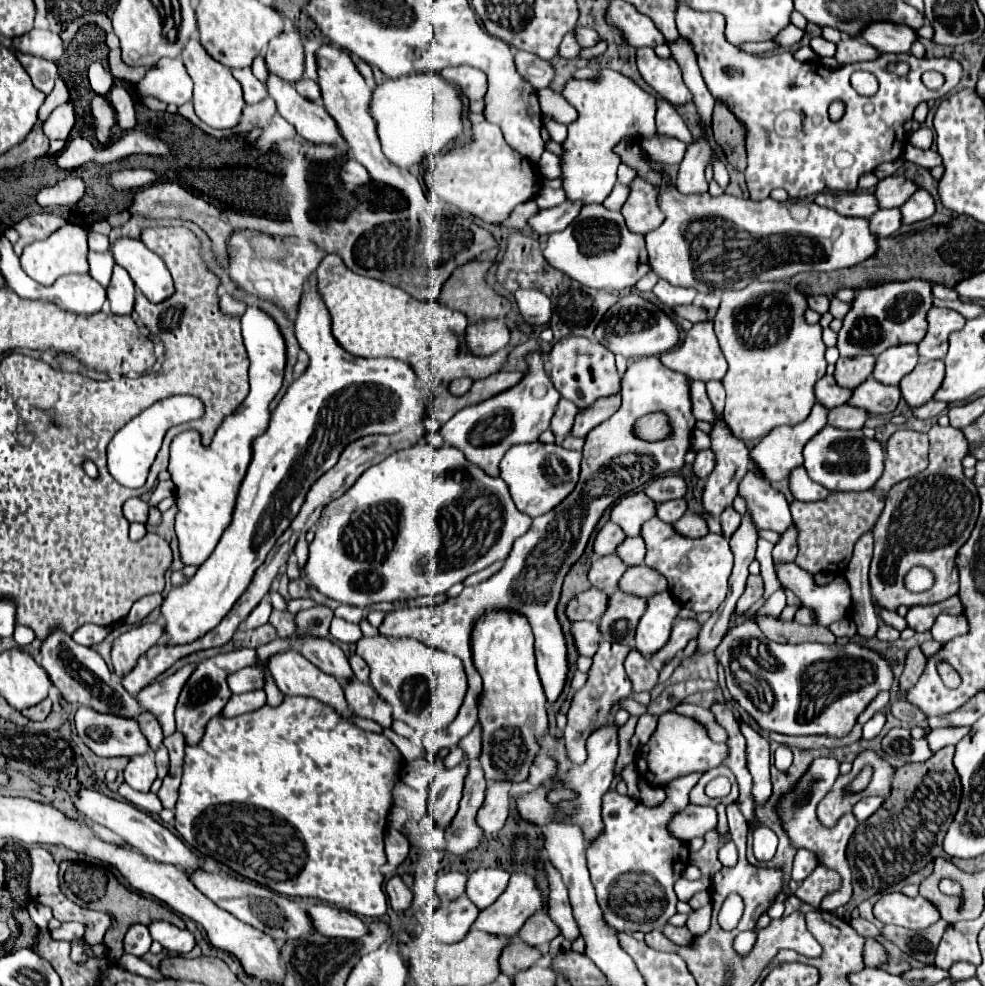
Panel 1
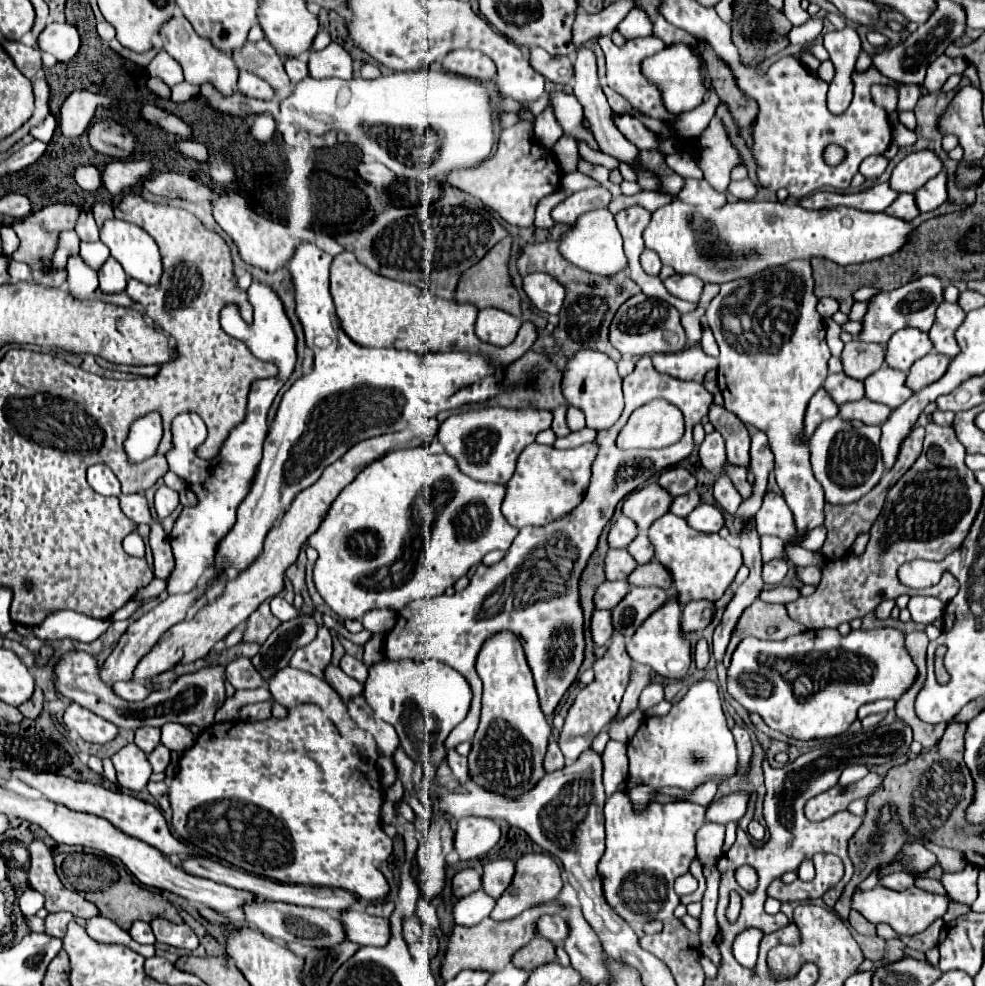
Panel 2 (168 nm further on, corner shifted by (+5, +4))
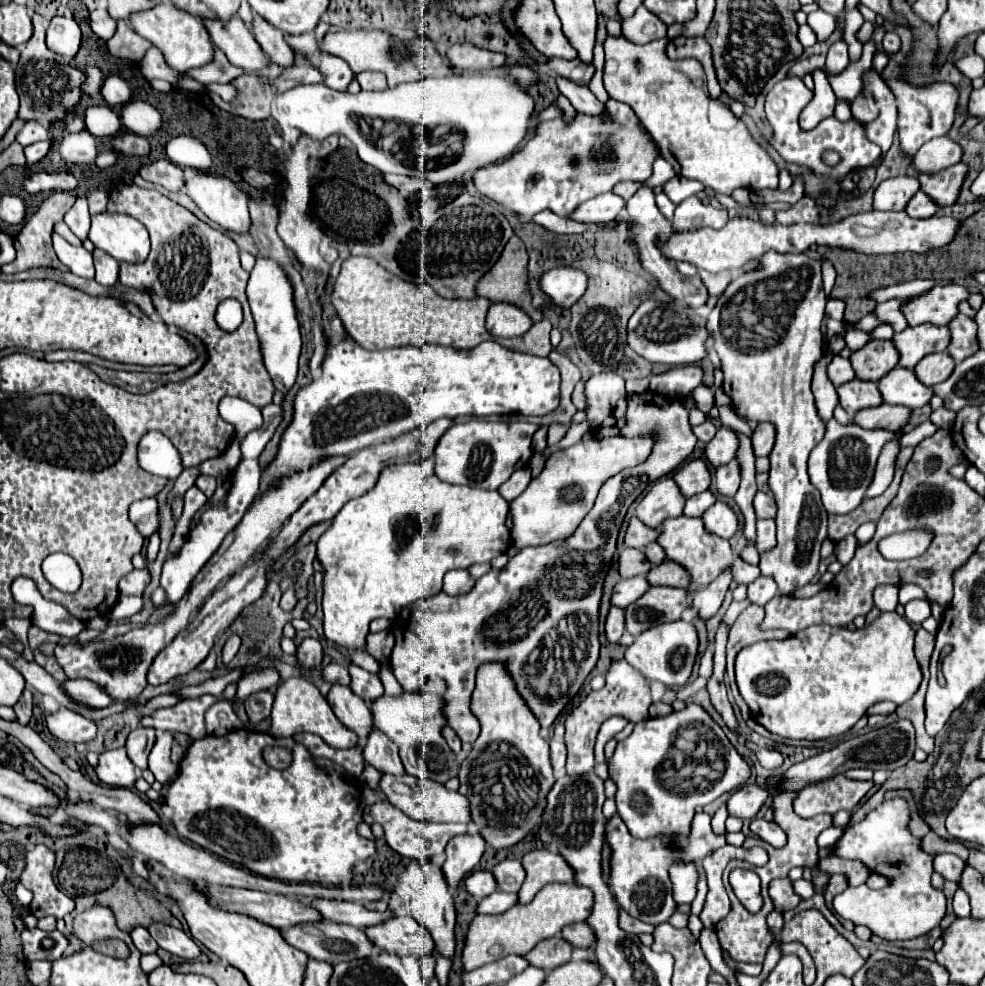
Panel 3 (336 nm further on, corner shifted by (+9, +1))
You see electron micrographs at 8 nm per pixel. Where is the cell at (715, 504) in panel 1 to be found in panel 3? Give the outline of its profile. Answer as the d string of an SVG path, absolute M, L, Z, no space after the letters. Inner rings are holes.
M757 491L757 493L755 493L753 507L755 507L755 513L757 513L757 517L759 517L759 519L775 517L775 513L777 513L775 499L773 499L773 497L769 497L769 495L767 495L767 493L763 493L763 491Z

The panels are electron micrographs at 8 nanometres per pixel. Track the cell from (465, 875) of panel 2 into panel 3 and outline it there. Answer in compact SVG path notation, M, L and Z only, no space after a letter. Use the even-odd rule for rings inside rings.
M473 871L465 877L465 889L479 901L495 891L495 879L491 877L491 871Z

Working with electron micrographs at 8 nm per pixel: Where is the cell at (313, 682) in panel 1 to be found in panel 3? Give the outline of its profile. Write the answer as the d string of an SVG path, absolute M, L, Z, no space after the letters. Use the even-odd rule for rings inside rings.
M289 677L289 679L281 681L281 685L275 691L271 719L273 719L271 735L275 735L275 737L289 737L299 731L309 731L309 733L319 735L327 745L331 745L335 749L353 749L361 743L357 733L353 733L351 729L343 727L343 723L339 723L331 705L319 693L319 689L303 677Z

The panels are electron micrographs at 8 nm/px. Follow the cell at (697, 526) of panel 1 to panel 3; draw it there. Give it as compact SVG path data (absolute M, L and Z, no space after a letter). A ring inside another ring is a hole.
M717 501L715 505L711 505L701 515L701 519L703 519L703 525L709 533L719 535L723 539L729 539L737 531L737 517L735 517L733 509L723 501Z

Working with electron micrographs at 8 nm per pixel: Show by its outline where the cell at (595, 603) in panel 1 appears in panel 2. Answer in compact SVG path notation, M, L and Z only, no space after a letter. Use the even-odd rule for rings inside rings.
M617 580L617 582L603 582L597 588L595 594L595 606L597 610L613 610L629 592L629 582L627 580Z

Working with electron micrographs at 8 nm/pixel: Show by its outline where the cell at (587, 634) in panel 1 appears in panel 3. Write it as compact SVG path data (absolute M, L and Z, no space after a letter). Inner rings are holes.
M611 607L605 619L605 637L609 643L617 643L619 637L623 635L623 609Z

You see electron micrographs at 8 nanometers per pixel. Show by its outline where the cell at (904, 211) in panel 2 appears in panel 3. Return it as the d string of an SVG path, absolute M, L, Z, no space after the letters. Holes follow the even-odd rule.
M917 191L913 195L913 199L907 203L905 211L911 213L911 217L917 217L917 219L925 219L925 217L933 217L937 213L937 205L923 193L923 191Z

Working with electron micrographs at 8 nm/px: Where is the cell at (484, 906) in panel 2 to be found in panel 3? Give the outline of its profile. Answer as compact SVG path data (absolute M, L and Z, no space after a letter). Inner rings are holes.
M491 893L489 897L483 897L479 903L477 903L477 909L475 913L477 915L497 915L497 913L503 913L507 909L511 909L515 905L515 895L513 893Z

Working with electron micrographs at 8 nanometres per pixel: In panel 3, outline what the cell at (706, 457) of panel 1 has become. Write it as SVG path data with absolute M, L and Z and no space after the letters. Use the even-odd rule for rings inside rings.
M721 427L717 435L705 445L705 457L713 467L719 467L735 457L735 449L737 449L735 433L727 427Z

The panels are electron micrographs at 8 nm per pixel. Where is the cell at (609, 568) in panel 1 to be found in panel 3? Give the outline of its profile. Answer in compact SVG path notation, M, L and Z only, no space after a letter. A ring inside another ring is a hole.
M623 549L619 553L619 575L621 579L635 577L635 575L645 575L653 565L643 557L643 551L639 549Z

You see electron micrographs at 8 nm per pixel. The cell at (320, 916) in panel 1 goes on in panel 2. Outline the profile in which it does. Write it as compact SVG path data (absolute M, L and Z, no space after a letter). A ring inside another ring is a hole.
M347 910L341 916L347 938L359 946L383 946L391 938L391 924L387 918L369 916L363 910Z

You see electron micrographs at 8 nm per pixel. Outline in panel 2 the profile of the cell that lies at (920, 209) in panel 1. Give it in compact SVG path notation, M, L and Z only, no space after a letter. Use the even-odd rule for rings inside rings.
M939 172L933 180L929 180L925 186L921 186L915 192L917 206L921 212L931 212L939 208L943 202L947 202L947 172Z

